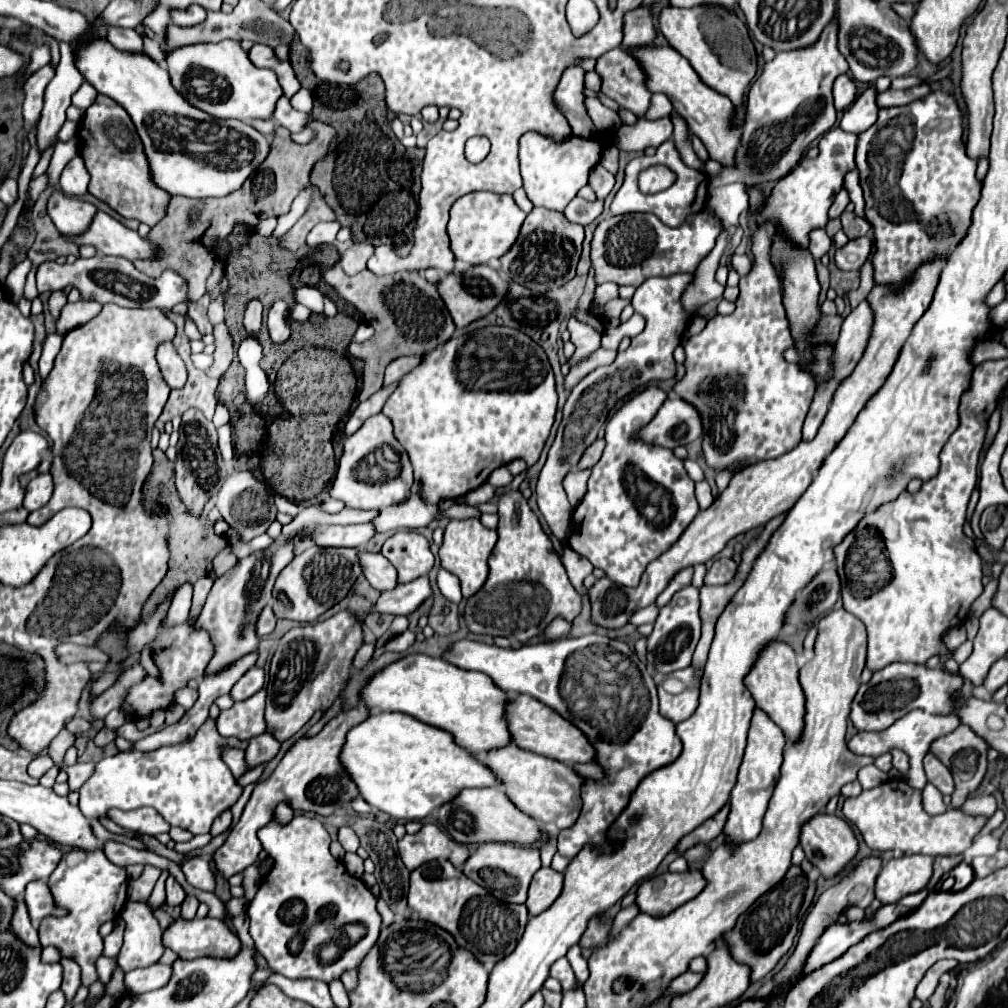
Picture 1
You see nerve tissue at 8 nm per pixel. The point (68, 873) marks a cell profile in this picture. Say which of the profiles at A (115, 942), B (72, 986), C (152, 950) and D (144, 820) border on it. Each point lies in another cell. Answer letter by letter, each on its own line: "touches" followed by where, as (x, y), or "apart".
A: touches (102, 946)
B: touches (77, 964)
C: touches (123, 908)
D: apart

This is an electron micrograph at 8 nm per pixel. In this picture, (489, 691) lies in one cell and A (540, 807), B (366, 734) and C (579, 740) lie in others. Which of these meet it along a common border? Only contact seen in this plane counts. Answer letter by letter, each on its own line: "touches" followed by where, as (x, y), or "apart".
A: touches (495, 749)
B: touches (434, 727)
C: touches (509, 721)

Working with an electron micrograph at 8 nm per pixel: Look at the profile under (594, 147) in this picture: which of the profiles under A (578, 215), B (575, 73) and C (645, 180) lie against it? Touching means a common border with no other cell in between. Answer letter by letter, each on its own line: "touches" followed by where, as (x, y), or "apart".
A: touches (569, 203)
B: touches (587, 137)
C: apart

